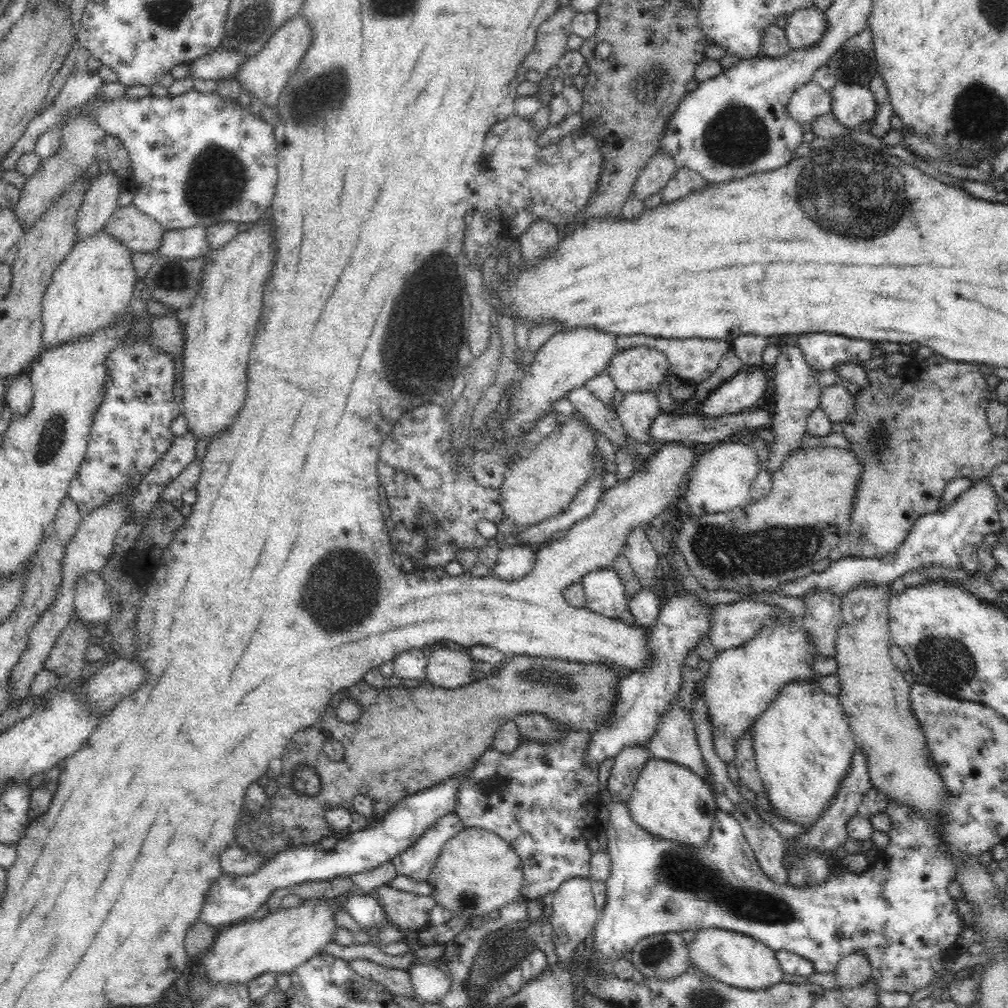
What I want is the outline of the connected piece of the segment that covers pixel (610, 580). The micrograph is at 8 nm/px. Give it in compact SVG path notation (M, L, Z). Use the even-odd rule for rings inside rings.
M607 566L592 570L580 581L584 588L587 608L613 619L618 619L626 610L625 587L613 567Z

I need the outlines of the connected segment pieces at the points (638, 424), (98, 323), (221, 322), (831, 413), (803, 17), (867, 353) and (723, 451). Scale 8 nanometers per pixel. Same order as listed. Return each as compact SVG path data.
M650 389L624 393L616 406L617 416L624 430L636 441L656 446L652 438L648 438L648 425L660 413L657 393Z
M103 230L90 238L75 242L73 252L60 262L51 276L50 284L41 300L40 338L43 350L50 350L50 348L56 348L56 346L62 346L68 342L76 342L76 340L94 336L98 330L112 328L124 318L137 283L131 258L132 253Z
M254 222L248 231L237 233L230 244L213 251L206 257L202 268L200 292L185 312L186 341L183 346L183 397L181 415L186 419L188 431L197 441L212 441L222 432L226 432L240 414L240 408L246 400L247 368L249 354L254 344L256 329L261 315L261 294L273 265L276 249L270 237L270 224L255 226Z
M833 383L821 389L818 405L828 420L842 422L853 409L853 395L842 384Z
M816 7L801 9L786 19L788 25L785 29L785 36L793 50L810 51L827 34L827 17Z
M810 331L796 337L806 362L815 372L822 369L833 370L834 365L843 362L860 365L882 353L876 348L874 341L853 339L824 331Z
M721 443L704 452L687 480L685 499L691 517L726 512L731 508L747 505L752 482L760 470L758 462L757 454L750 444Z

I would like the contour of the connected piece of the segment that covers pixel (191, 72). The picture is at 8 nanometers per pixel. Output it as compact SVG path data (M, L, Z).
M218 51L202 56L189 63L188 75L192 80L218 81L237 71L246 60L238 51Z

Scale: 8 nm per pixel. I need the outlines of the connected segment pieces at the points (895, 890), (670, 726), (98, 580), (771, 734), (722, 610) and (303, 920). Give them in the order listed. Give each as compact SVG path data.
M608 801L608 810L610 813L610 828L607 831L607 851L610 853L612 859L611 873L606 880L607 886L607 901L604 908L600 912L600 917L595 924L593 931L594 944L592 944L592 950L590 950L590 958L588 963L592 965L594 973L598 977L610 977L615 970L615 963L621 959L629 956L636 944L640 943L640 940L648 938L650 936L665 934L668 932L682 932L684 930L692 930L701 928L718 927L726 930L732 930L734 932L742 932L747 936L758 940L761 944L770 948L772 951L787 951L802 958L808 960L808 963L812 963L814 967L814 973L835 973L838 964L847 956L856 955L862 953L864 959L870 963L871 977L876 980L879 988L884 992L908 992L914 994L918 992L918 989L926 987L932 979L938 975L940 970L944 967L946 961L950 957L954 956L958 947L958 938L960 934L958 911L952 903L952 898L946 890L946 886L953 881L953 876L957 871L958 866L953 864L951 856L942 854L937 848L942 845L939 844L937 834L935 834L936 828L933 828L931 824L927 824L921 816L916 816L915 812L910 812L909 808L905 806L898 806L895 802L889 801L886 813L890 815L892 821L892 828L890 828L888 835L890 835L891 844L886 858L879 858L875 865L870 866L864 870L862 874L850 874L844 869L839 874L828 874L828 880L820 886L802 886L802 888L794 888L791 884L774 884L771 880L761 871L758 861L756 860L753 850L750 848L748 841L745 839L741 826L738 821L732 816L731 812L726 812L718 809L716 811L716 818L714 820L714 826L712 826L712 832L710 834L710 840L706 846L702 848L692 848L691 846L684 846L683 844L676 844L669 840L662 840L656 838L651 834L648 834L645 830L638 828L628 810L626 802L613 802Z
M676 699L674 700L674 706L668 710L668 714L660 720L656 735L652 738L647 749L647 757L649 759L665 760L670 764L677 764L678 766L688 768L688 770L699 776L705 783L710 778L708 765L704 763L702 753L698 746L697 735L691 715L687 715L680 709Z
M99 572L82 576L76 596L76 616L84 621L106 622L110 625L112 602L107 596L105 582Z
M818 682L786 684L782 692L778 692L778 698L754 721L753 728L756 768L763 792L773 808L771 812L784 822L809 829L834 802L857 750L839 698L820 689Z
M751 600L716 604L709 610L707 637L717 652L738 648L748 642L768 617L786 614L784 608Z
M303 899L294 907L269 911L261 920L250 918L235 924L228 924L219 929L220 932L214 944L205 952L204 975L206 978L212 978L229 987L236 983L245 985L264 974L272 973L276 976L289 974L310 960L322 958L324 950L330 944L335 943L338 929L336 909L329 899Z

